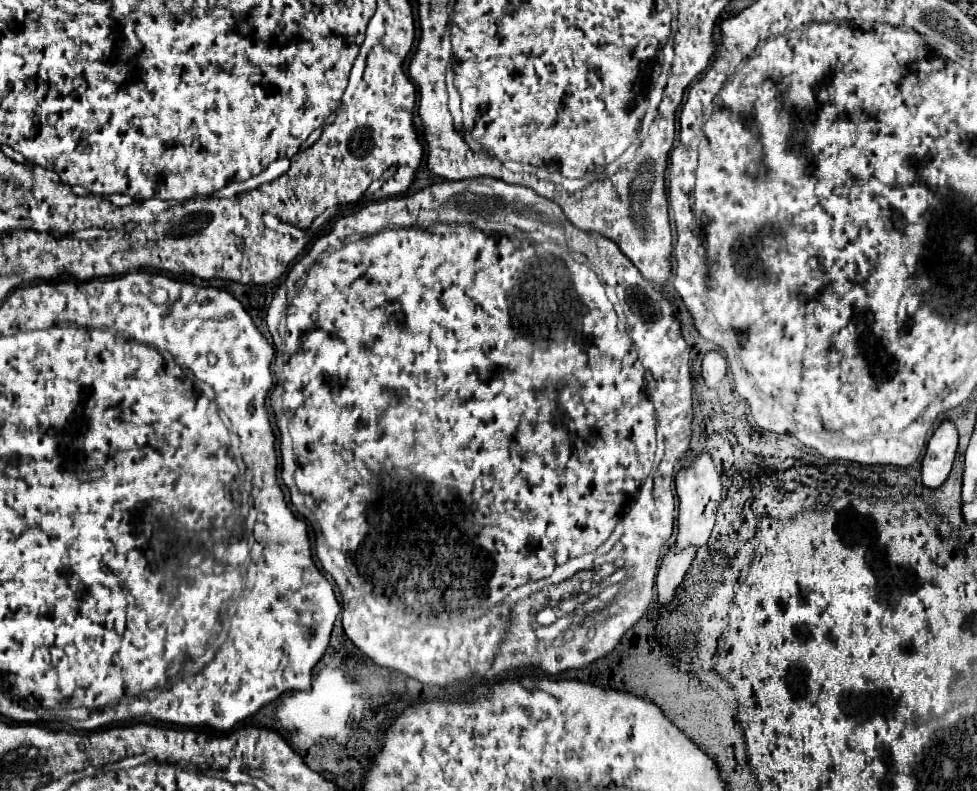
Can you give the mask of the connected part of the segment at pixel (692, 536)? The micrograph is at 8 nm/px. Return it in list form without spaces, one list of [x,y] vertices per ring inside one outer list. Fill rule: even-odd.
[[[702,451],[696,455],[696,459],[682,467],[676,473],[676,493],[680,499],[680,513],[678,513],[678,537],[676,537],[676,545],[680,549],[694,545],[694,547],[704,547],[704,543],[708,543],[710,531],[714,527],[714,519],[716,519],[716,511],[722,499],[722,485],[720,485],[720,473],[712,461],[712,455],[708,451]]]

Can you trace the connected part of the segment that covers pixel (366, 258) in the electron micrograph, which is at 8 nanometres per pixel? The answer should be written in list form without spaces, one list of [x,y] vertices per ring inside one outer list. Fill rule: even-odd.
[[[476,177],[476,179],[466,179],[466,181],[440,181],[440,183],[434,183],[414,195],[404,195],[404,197],[392,197],[392,199],[384,199],[384,201],[376,201],[376,203],[368,203],[364,209],[360,209],[358,213],[354,215],[348,215],[348,217],[342,217],[336,221],[334,229],[320,237],[296,263],[294,267],[290,269],[286,281],[278,287],[278,291],[274,293],[273,299],[270,303],[270,309],[266,313],[266,324],[268,331],[272,336],[272,343],[274,343],[274,349],[276,349],[276,355],[274,355],[274,377],[276,377],[276,384],[270,390],[269,393],[269,405],[275,418],[275,423],[280,429],[280,453],[282,453],[282,481],[286,483],[286,487],[290,489],[292,493],[292,503],[296,507],[296,511],[308,519],[312,525],[314,525],[314,531],[316,531],[316,555],[322,563],[322,567],[334,577],[340,593],[342,593],[342,623],[344,623],[344,633],[348,635],[348,639],[364,653],[368,655],[374,663],[378,663],[380,667],[388,667],[388,669],[396,669],[412,679],[418,679],[420,683],[428,683],[428,685],[448,685],[448,683],[454,683],[454,681],[464,681],[464,679],[470,679],[472,675],[476,677],[476,681],[485,681],[487,683],[493,683],[489,681],[493,678],[498,679],[502,675],[508,675],[512,673],[514,669],[532,669],[532,667],[538,667],[540,671],[548,673],[548,675],[558,675],[562,671],[568,671],[568,669],[582,669],[582,667],[588,667],[592,661],[596,659],[602,659],[604,655],[608,655],[616,645],[618,641],[622,639],[622,635],[644,615],[644,611],[648,609],[650,605],[650,599],[652,599],[652,591],[654,591],[654,585],[656,580],[656,571],[658,571],[658,563],[660,563],[660,549],[662,545],[670,539],[672,535],[672,529],[674,529],[674,493],[673,484],[675,478],[675,465],[684,457],[688,445],[690,445],[690,435],[692,435],[692,379],[690,379],[690,347],[688,343],[682,337],[680,333],[680,321],[674,317],[674,309],[672,305],[668,303],[668,299],[664,299],[662,293],[656,291],[654,283],[644,279],[642,273],[630,263],[628,257],[622,255],[622,251],[618,249],[618,245],[600,235],[600,233],[588,233],[588,231],[582,231],[578,227],[574,227],[566,215],[562,213],[562,209],[552,203],[550,199],[544,199],[540,195],[536,195],[532,189],[528,187],[520,187],[520,185],[506,185],[502,183],[500,179],[492,179],[492,177]],[[514,239],[534,239],[534,245],[528,245],[524,241],[524,245],[520,243],[520,249],[516,249],[518,243],[514,243]],[[488,315],[492,315],[492,319],[496,319],[496,315],[504,315],[504,319],[508,319],[508,323],[484,323],[484,319],[488,319]],[[596,489],[604,491],[604,495],[596,495]],[[532,499],[535,499],[535,515],[530,515],[530,521],[524,515],[524,511],[528,511],[528,503],[532,503]],[[436,521],[456,521],[456,525],[446,525],[442,527],[442,531],[438,529],[436,531]],[[450,553],[468,553],[468,561],[462,563],[458,561],[456,557],[452,557]],[[586,553],[596,553],[596,559],[592,561],[592,567],[590,569],[582,569],[582,571],[576,571],[572,577],[560,581],[562,583],[546,583],[554,571],[556,565],[562,565],[566,563],[568,559],[580,559],[584,557]],[[476,571],[492,571],[490,579],[476,579]],[[402,579],[424,579],[420,583],[408,583],[408,581],[402,581]],[[460,583],[476,583],[476,587],[460,587]]]

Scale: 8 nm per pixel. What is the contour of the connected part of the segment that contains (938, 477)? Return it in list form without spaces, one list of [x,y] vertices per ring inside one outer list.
[[[944,421],[928,441],[922,459],[922,483],[928,489],[938,489],[950,475],[958,447],[958,431],[952,421]]]

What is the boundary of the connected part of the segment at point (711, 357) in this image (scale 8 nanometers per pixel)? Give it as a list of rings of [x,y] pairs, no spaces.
[[[710,351],[702,359],[702,379],[708,387],[716,387],[728,373],[728,363],[720,351]]]

